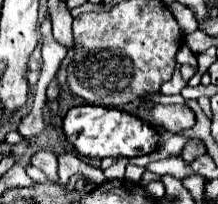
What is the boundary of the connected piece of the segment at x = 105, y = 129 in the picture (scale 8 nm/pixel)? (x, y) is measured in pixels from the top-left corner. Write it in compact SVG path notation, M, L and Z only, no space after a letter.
M78 106L72 108L64 118L66 140L82 156L92 158L134 158L150 154L158 148L158 130L134 114L106 106Z

